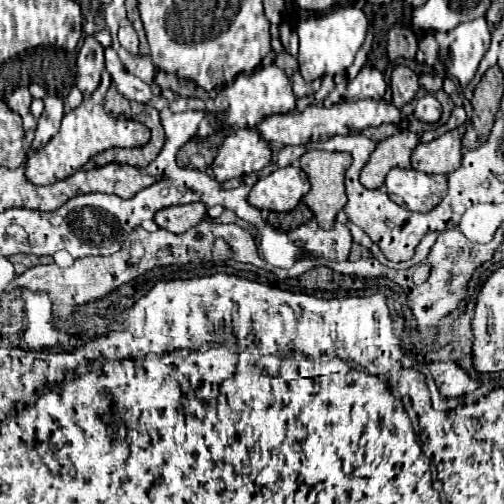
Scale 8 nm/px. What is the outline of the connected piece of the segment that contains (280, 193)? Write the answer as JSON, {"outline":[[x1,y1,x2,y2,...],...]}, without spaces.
{"outline":[[289,165,259,179,249,193,249,203,267,211,291,211,309,189,311,183,305,171]]}

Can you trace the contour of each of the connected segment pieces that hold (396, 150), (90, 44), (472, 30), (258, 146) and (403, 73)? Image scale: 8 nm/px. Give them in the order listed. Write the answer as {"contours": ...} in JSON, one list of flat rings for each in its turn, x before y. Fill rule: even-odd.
{"contours":[[[407,129,381,141,361,171,363,187,379,189,393,167,411,169,411,153,417,147,417,143,419,143,419,135]],[[85,37,85,43,77,55,77,87,83,97,89,97,101,79,101,71,105,69,103,47,95,37]],[[485,17,461,23,449,35,449,57,445,59,447,77,467,87,477,73,479,61,487,53,491,31]],[[237,129,229,135,213,161,213,173,219,183,247,173,257,173,271,163,271,147,257,129]],[[405,65,395,67,391,77,391,91,393,91,393,105,397,107,407,105,409,101,413,101,417,93,417,75]]]}

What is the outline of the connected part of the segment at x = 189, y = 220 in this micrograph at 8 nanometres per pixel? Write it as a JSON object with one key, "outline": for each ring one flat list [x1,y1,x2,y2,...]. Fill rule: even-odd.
{"outline":[[189,203,189,205,175,205,161,209,155,215,155,223,171,233,185,233,193,225,201,223,207,217,207,207,203,203]]}

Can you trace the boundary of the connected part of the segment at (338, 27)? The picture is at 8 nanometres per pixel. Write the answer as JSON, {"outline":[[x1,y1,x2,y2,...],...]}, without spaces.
{"outline":[[345,5,345,7,335,7,323,15,315,15,309,17,307,21,303,21,297,27,299,33,299,67,301,67,301,75,307,83,323,77,325,73,329,75,337,75,337,73,345,73,357,51,361,49,363,41,365,41,365,33,367,33,367,17,361,9,353,7,353,5]]}

